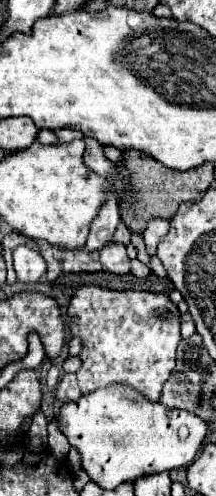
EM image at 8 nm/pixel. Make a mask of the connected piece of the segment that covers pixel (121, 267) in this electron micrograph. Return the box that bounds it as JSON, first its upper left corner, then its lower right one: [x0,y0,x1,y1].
[99,242,129,274]

